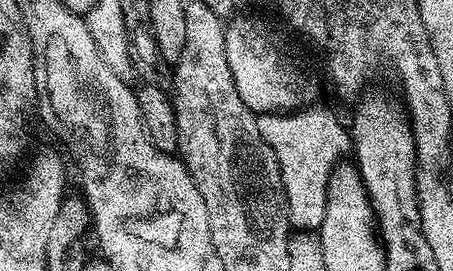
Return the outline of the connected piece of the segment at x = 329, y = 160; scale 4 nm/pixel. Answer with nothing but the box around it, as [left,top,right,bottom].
[257,106,350,230]

